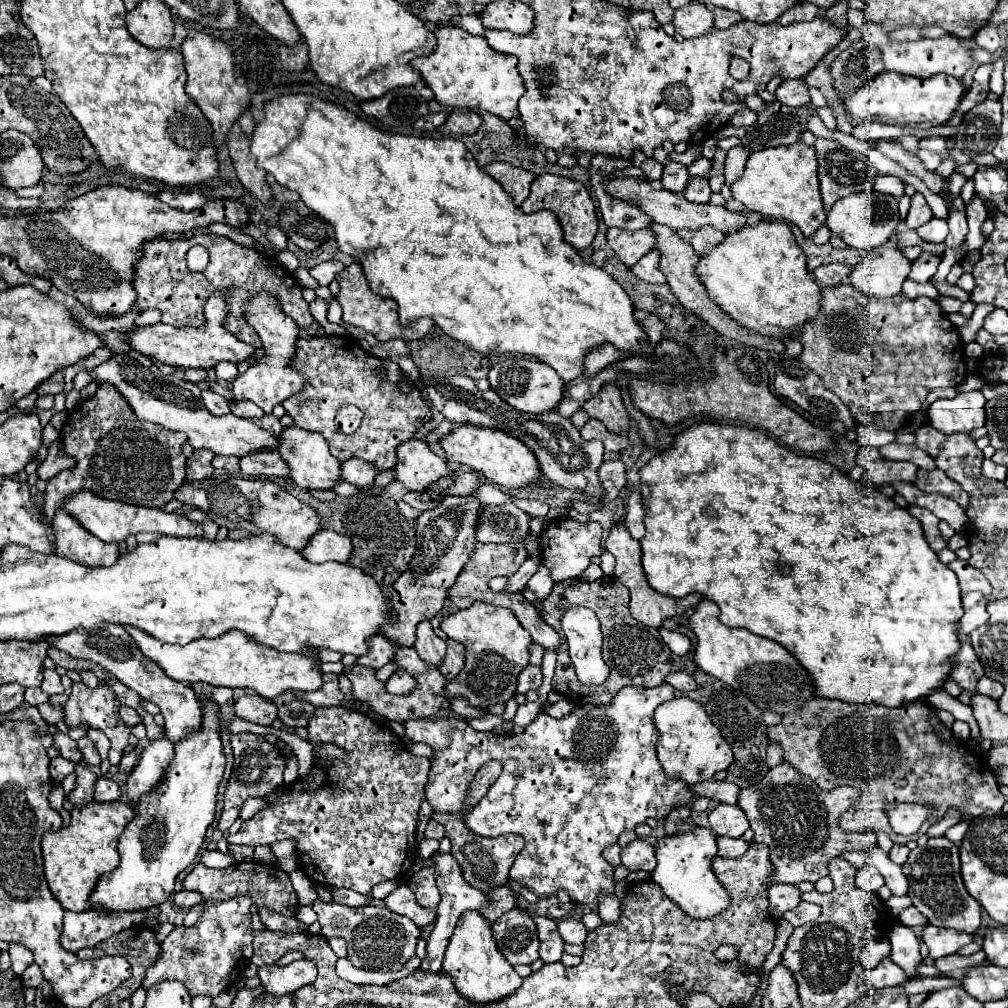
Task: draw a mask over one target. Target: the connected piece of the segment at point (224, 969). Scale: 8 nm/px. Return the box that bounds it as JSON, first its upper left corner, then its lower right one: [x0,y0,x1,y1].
[142,895,252,997]

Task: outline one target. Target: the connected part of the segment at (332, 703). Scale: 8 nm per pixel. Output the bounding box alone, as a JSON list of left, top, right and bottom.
[296,673,346,707]

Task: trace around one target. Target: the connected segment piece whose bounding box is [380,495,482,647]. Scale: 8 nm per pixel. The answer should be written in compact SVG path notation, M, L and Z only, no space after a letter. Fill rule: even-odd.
M446 497L436 509L424 511L416 521L416 551L408 563L408 569L392 583L394 593L390 593L390 623L380 631L386 639L394 641L398 647L412 647L416 641L416 625L422 619L432 619L448 597L458 571L470 559L476 539L476 521L482 511L482 503L474 497Z

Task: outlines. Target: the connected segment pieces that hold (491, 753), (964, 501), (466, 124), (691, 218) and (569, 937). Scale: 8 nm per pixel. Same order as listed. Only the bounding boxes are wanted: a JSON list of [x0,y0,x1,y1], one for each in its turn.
[[404,683,692,905],[916,469,968,509],[440,113,482,135],[606,177,746,233],[558,917,588,945]]

